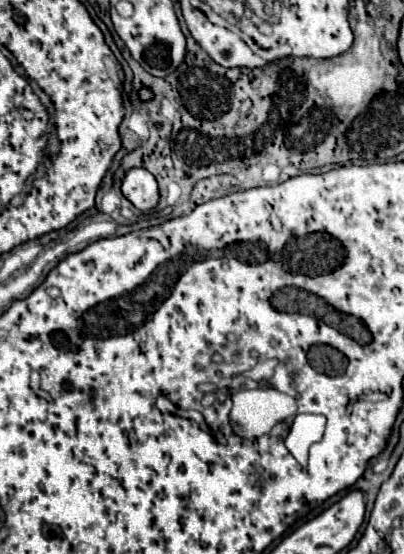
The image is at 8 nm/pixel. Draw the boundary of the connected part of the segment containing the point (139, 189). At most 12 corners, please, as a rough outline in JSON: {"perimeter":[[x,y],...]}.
{"perimeter":[[145,168],[127,170],[121,192],[139,210],[159,202]]}

